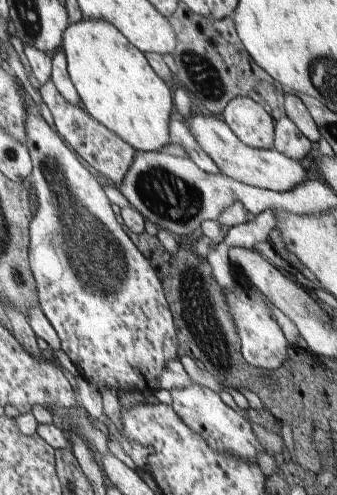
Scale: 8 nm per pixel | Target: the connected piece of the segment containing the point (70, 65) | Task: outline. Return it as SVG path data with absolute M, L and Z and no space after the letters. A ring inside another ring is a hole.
M103 19L70 22L62 41L68 73L83 109L137 152L163 150L169 144L167 130L173 96L165 81L151 68L146 54L139 52L113 23Z

